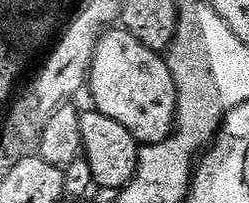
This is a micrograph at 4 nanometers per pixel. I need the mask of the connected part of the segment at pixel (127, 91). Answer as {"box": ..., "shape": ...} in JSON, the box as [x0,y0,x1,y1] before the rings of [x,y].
{"box":[90,27,177,145],"shape":[[[112,27],[103,34],[91,64],[90,89],[94,108],[101,115],[109,115],[109,119],[117,119],[143,145],[161,143],[173,132],[177,107],[173,75],[166,60],[145,47],[128,29]]]}

